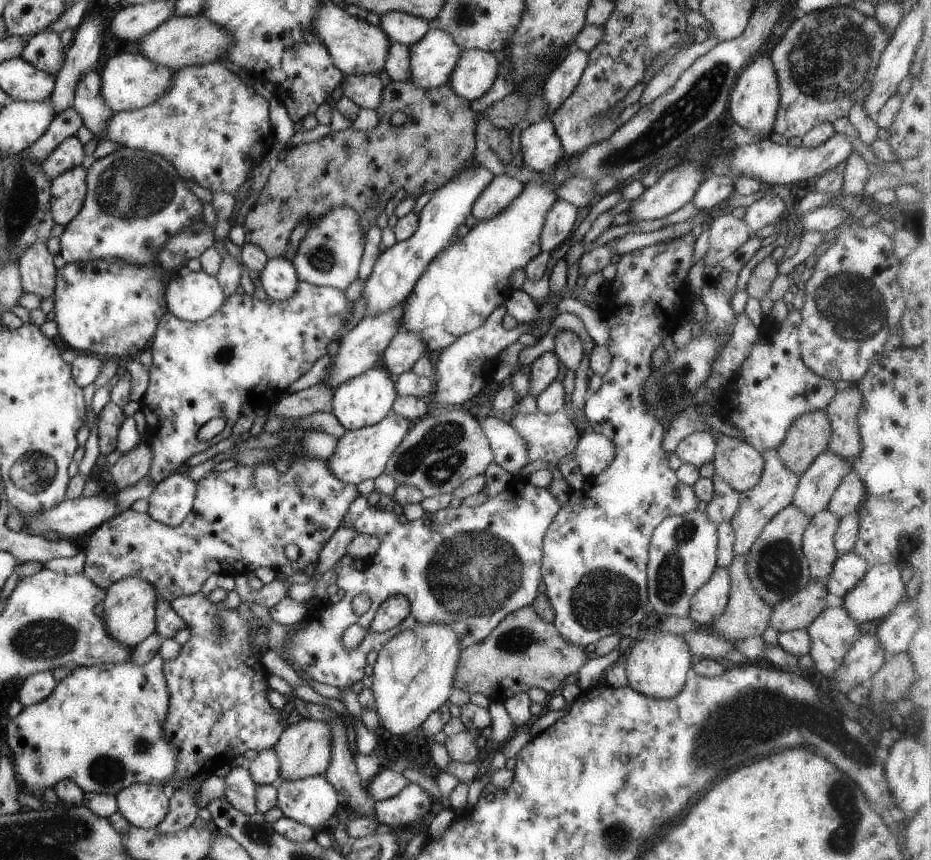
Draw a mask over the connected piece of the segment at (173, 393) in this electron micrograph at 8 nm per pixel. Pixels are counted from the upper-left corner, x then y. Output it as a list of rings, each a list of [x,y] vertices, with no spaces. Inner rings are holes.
[[[300,281],[296,293],[284,301],[269,297],[258,300],[246,293],[235,293],[228,296],[215,314],[202,321],[184,321],[169,312],[164,314],[159,319],[151,348],[150,385],[140,401],[140,410],[146,417],[144,442],[153,453],[147,476],[158,485],[190,458],[230,437],[246,402],[271,408],[282,392],[309,372],[317,359],[327,354],[327,346],[332,341],[340,342],[344,337],[341,332],[343,327],[352,320],[351,314],[352,304],[348,302],[346,292],[335,287],[318,287],[305,281]],[[214,418],[226,420],[224,430],[212,440],[198,440],[199,430]]]

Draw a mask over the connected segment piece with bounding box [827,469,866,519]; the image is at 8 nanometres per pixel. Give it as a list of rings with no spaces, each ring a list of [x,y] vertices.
[[[852,469],[845,476],[840,485],[836,488],[827,510],[836,514],[839,519],[848,514],[858,511],[862,500],[865,498],[864,482]]]

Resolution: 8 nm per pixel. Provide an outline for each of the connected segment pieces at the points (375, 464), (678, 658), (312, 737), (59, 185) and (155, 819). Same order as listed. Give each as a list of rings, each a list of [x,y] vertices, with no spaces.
[[[389,413],[381,422],[347,431],[339,439],[336,451],[328,460],[332,473],[343,482],[358,485],[367,479],[375,480],[384,473],[392,452],[398,448],[410,431],[412,421],[396,413]]]
[[[656,629],[643,631],[626,658],[626,677],[629,686],[638,693],[656,699],[678,696],[692,671],[692,652],[682,635],[663,633]]]
[[[307,716],[298,723],[286,726],[273,750],[278,758],[279,782],[325,775],[331,760],[331,733],[324,721]]]
[[[79,165],[51,180],[51,214],[56,225],[66,227],[80,213],[87,194],[87,175],[88,170]]]
[[[135,783],[115,798],[118,811],[131,826],[154,829],[168,813],[169,796],[162,785]]]

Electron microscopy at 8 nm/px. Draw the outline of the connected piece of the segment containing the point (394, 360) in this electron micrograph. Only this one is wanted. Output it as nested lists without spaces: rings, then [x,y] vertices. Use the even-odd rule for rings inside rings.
[[[399,331],[388,344],[383,354],[383,366],[394,380],[404,372],[410,371],[423,353],[428,352],[420,332]]]

